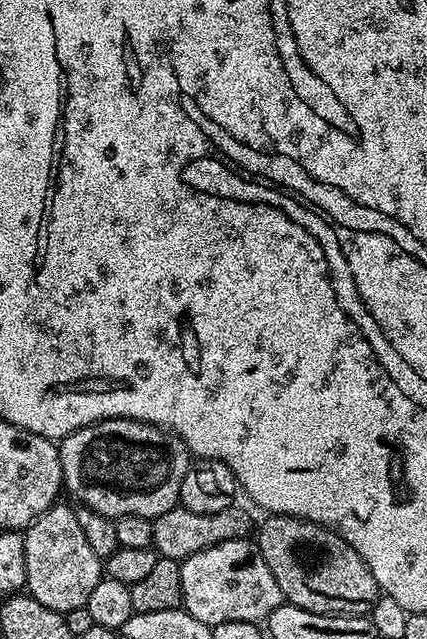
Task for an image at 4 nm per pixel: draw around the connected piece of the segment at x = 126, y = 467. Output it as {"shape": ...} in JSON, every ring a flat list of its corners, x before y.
{"shape":[[117,417,97,421,72,435,61,438,58,445,62,484,83,509,91,509,105,517,119,518,124,515,140,515,151,519,172,511,179,504,180,483,192,464,192,454,182,440,169,429]]}

